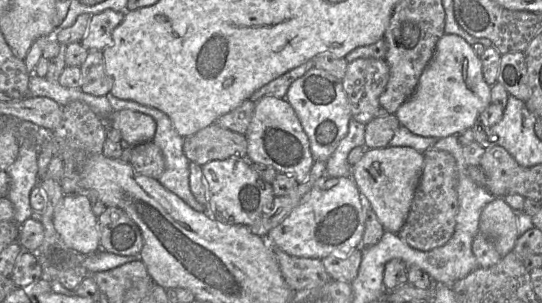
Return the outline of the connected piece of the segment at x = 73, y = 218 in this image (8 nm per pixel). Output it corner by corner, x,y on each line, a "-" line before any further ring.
86,194
64,195
55,209
53,224
60,238
69,248
84,255
102,250
98,218
92,212

